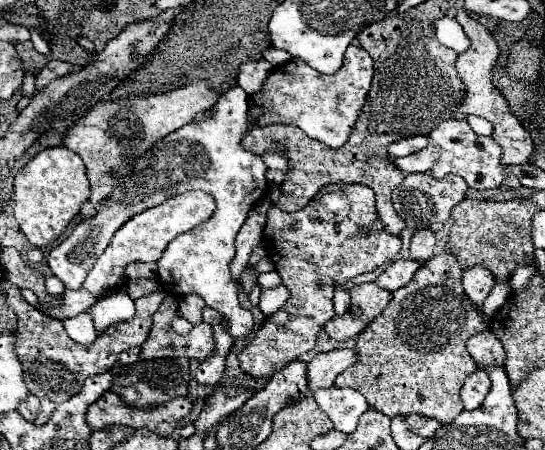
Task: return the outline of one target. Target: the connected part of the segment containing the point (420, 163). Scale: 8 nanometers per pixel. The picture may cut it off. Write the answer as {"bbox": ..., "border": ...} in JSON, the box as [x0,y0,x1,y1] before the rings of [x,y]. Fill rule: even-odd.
{"bbox":[393,145,439,175],"border":[[[427,145],[425,149],[417,151],[417,153],[409,155],[409,157],[397,157],[397,159],[393,159],[393,165],[399,167],[405,175],[409,175],[409,173],[427,173],[431,169],[431,165],[435,163],[437,155],[439,155],[437,147]]]}

